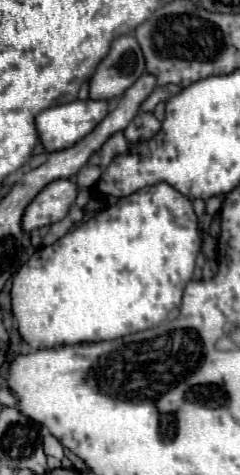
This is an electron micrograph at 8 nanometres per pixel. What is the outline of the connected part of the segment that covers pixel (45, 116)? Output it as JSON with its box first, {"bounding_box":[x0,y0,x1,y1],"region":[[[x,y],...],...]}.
{"bounding_box":[36,101,108,153],"region":[[[72,101],[44,109],[36,117],[40,141],[48,153],[66,149],[90,133],[108,113],[108,101]]]}

